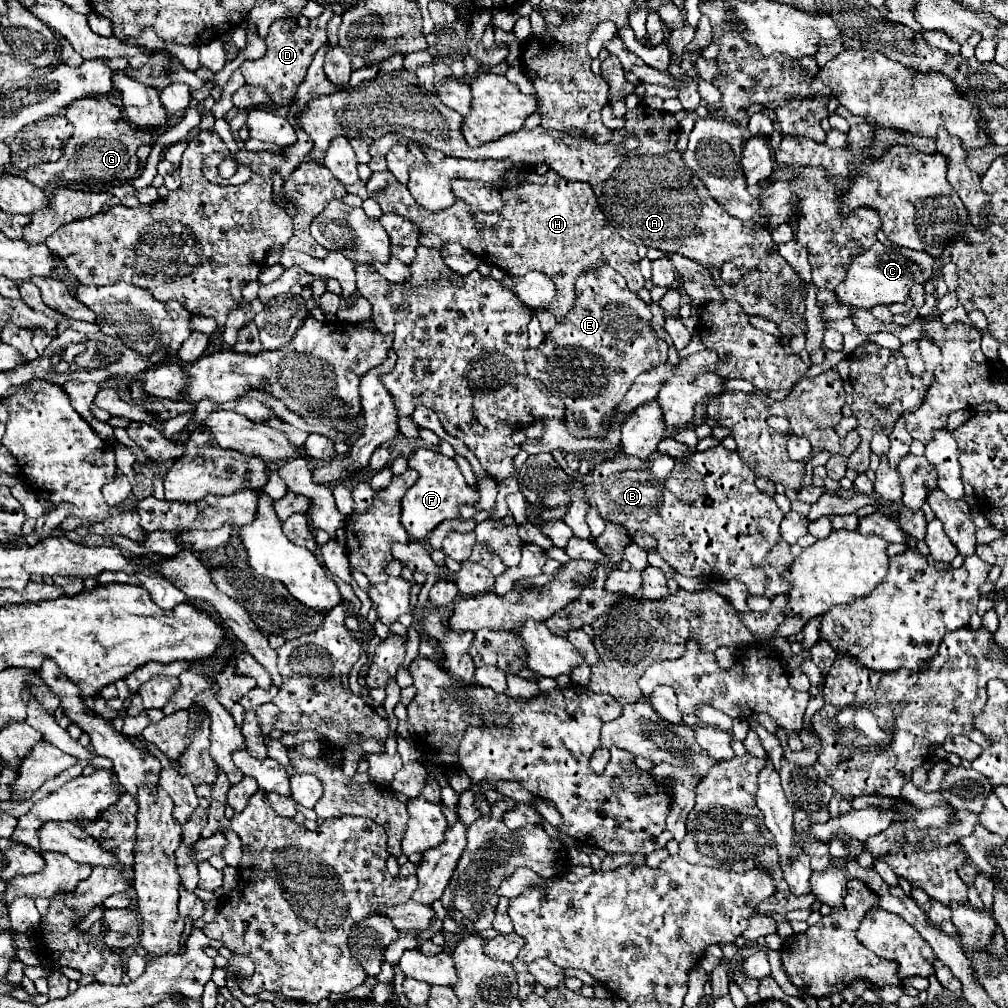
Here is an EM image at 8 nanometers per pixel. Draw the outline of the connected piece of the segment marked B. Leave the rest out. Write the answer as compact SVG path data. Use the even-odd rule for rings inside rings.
M715 446L705 452L695 452L685 460L671 458L661 452L655 452L651 460L635 460L633 456L615 454L597 464L589 472L589 476L589 484L585 484L581 476L569 476L569 494L583 498L607 522L625 526L631 532L643 530L651 534L659 542L661 558L679 574L713 580L737 578L747 586L747 592L751 596L767 598L787 594L787 588L791 588L781 576L783 568L787 568L787 564L791 564L793 560L789 544L781 538L779 532L779 524L785 514L779 510L771 496L757 490L755 474L737 456L737 452L731 452L723 446Z

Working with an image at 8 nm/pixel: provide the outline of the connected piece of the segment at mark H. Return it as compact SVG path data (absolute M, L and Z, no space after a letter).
M387 170L379 174L375 172L367 182L367 190L369 196L379 202L383 212L399 214L417 224L421 230L419 244L423 246L439 250L445 242L459 242L481 262L493 264L509 276L521 276L529 270L537 270L553 278L557 296L545 310L557 318L565 317L573 308L575 278L589 268L615 268L631 284L631 292L639 292L645 286L645 278L639 270L637 246L627 242L617 228L607 224L607 218L587 182L565 180L551 170L545 174L519 172L517 182L527 184L509 188L503 178L503 206L489 214L469 208L463 200L455 200L455 204L443 212L427 212L427 208L415 204L409 190Z

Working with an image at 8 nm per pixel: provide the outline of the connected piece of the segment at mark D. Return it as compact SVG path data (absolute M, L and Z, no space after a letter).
M323 10L317 18L313 18L309 22L307 28L301 28L295 20L275 20L275 24L271 24L269 34L267 34L267 52L263 58L257 60L247 60L241 64L241 72L247 84L253 86L263 86L265 92L269 94L269 98L277 104L277 106L287 106L291 104L299 84L305 80L307 68L313 60L313 54L327 44L327 22L331 18L333 12Z

